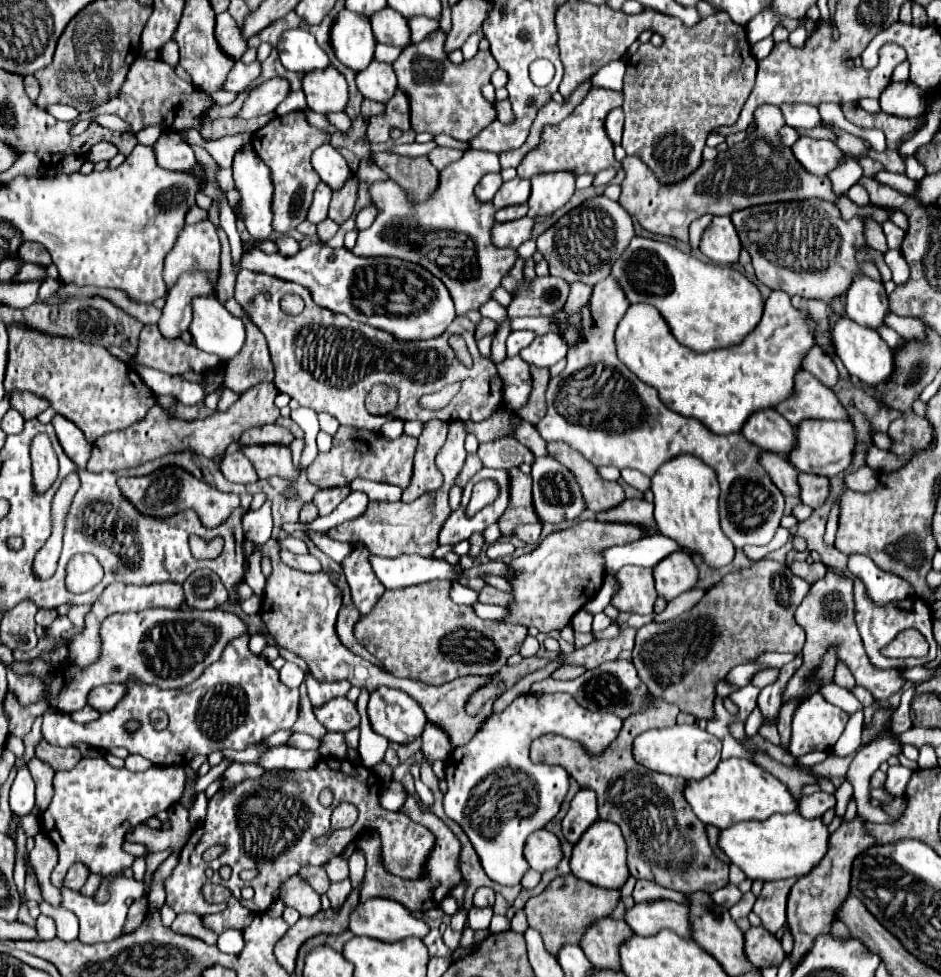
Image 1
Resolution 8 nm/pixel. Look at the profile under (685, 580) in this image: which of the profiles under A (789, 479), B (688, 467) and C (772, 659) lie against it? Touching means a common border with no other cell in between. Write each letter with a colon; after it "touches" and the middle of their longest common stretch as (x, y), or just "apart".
A: apart
B: touches (687, 554)
C: apart

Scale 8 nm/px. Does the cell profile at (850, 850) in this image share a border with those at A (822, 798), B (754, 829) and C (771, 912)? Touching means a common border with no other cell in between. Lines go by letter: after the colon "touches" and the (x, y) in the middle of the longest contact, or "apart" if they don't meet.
A: apart
B: touches (819, 861)
C: touches (786, 900)

